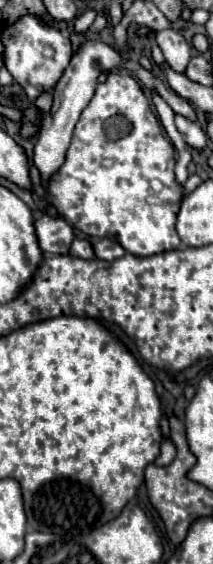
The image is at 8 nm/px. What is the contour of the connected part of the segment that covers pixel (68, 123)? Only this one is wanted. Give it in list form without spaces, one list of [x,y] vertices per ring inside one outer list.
[[[88,39],[88,41],[80,47],[80,51],[72,57],[72,61],[70,61],[70,65],[66,67],[64,75],[62,75],[60,81],[56,83],[52,109],[46,113],[46,117],[44,117],[44,121],[42,121],[42,127],[40,127],[38,141],[36,141],[36,145],[34,145],[34,165],[38,167],[40,177],[42,177],[44,183],[50,183],[52,175],[56,175],[56,171],[64,165],[64,155],[66,155],[66,151],[68,151],[68,147],[70,147],[70,139],[72,139],[74,127],[76,127],[76,123],[78,123],[78,119],[80,119],[80,113],[82,113],[84,107],[90,103],[90,99],[92,99],[92,95],[94,95],[94,91],[96,91],[96,83],[98,83],[96,79],[98,79],[100,71],[108,73],[108,71],[114,69],[114,67],[128,67],[130,71],[134,71],[134,73],[138,75],[138,79],[144,81],[144,85],[146,85],[148,89],[156,87],[158,93],[164,97],[164,101],[174,109],[174,113],[180,113],[180,115],[196,121],[196,115],[194,115],[192,105],[190,105],[186,99],[178,97],[174,91],[166,89],[166,85],[164,85],[160,79],[156,79],[152,73],[148,73],[146,69],[142,69],[136,61],[124,61],[124,59],[120,57],[120,53],[118,53],[116,49],[112,49],[112,47],[108,47],[106,43],[100,43],[100,41],[96,41],[96,39]]]

